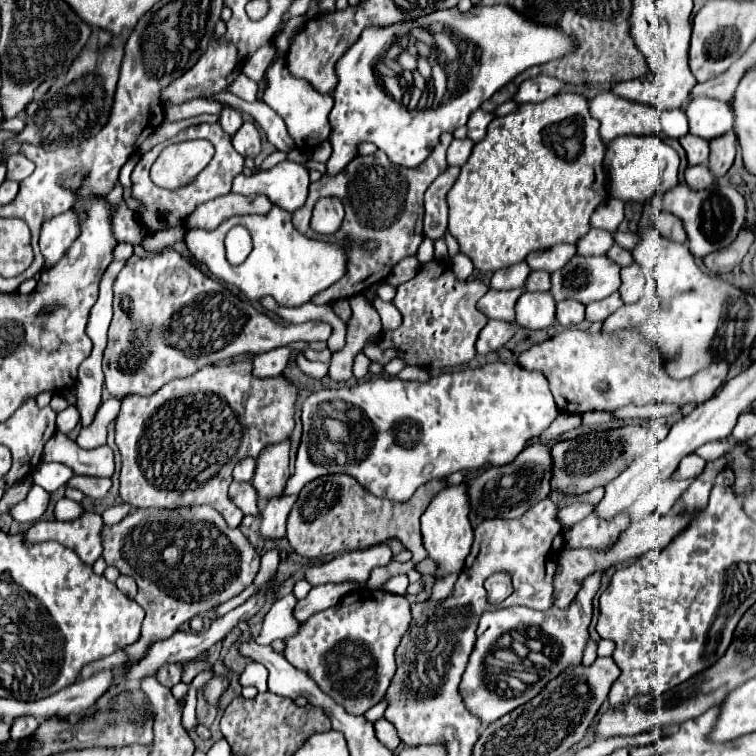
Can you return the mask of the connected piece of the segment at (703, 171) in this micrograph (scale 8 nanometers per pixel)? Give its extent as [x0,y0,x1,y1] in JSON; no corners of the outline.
[685,165,715,189]

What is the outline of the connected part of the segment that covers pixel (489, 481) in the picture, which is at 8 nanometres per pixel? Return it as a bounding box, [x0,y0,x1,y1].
[469,443,551,519]

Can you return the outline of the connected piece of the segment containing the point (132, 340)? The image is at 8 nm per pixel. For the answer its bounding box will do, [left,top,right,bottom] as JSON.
[103,249,333,395]

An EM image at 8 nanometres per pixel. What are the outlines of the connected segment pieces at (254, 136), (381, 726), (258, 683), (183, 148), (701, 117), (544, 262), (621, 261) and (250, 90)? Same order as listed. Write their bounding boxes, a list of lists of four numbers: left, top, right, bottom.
[[233,121,261,157],[373,719,401,749],[239,663,269,691],[151,141,213,189],[685,97,733,141],[527,243,575,273],[607,245,635,267],[225,73,259,103]]

